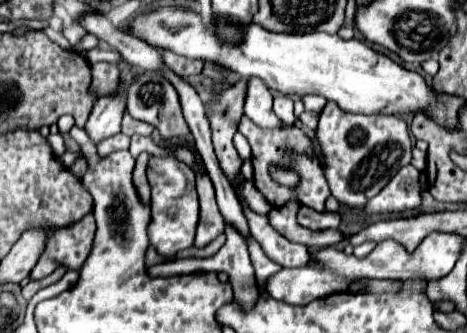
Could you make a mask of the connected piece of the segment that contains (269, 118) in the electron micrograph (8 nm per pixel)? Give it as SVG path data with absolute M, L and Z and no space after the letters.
M249 79L247 95L245 95L245 115L259 127L277 127L277 125L287 127L273 113L271 105L273 105L273 97L271 97L269 89L265 89L265 85L261 85L261 81Z

